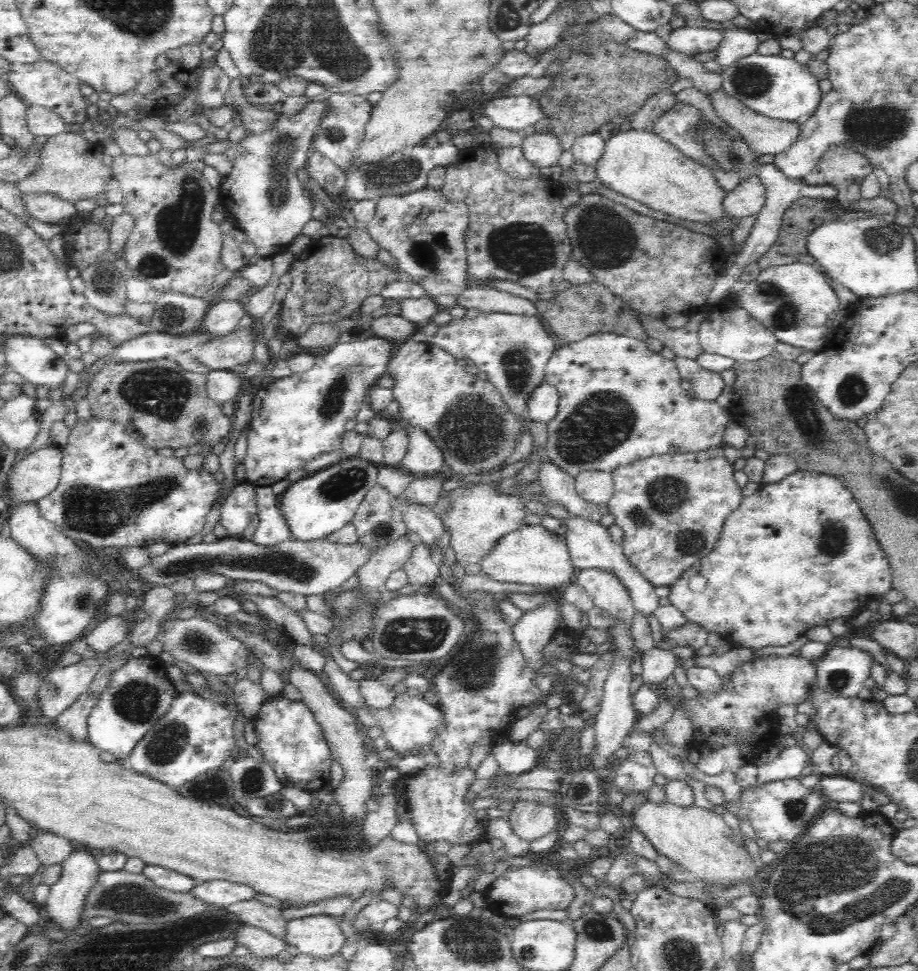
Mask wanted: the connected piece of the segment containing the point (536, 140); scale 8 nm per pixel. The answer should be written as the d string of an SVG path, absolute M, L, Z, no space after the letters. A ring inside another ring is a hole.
M532 131L520 142L520 149L524 158L540 169L556 166L564 151L557 136Z

